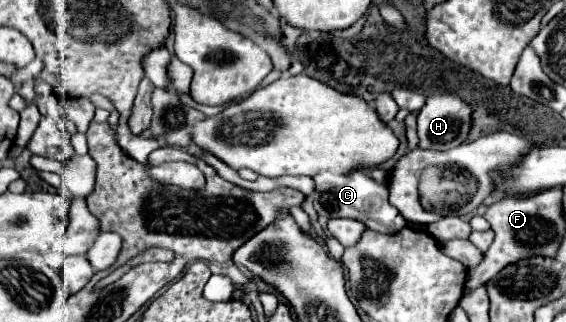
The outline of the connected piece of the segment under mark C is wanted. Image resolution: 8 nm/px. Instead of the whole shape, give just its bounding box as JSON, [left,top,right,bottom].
[312,169,408,233]

